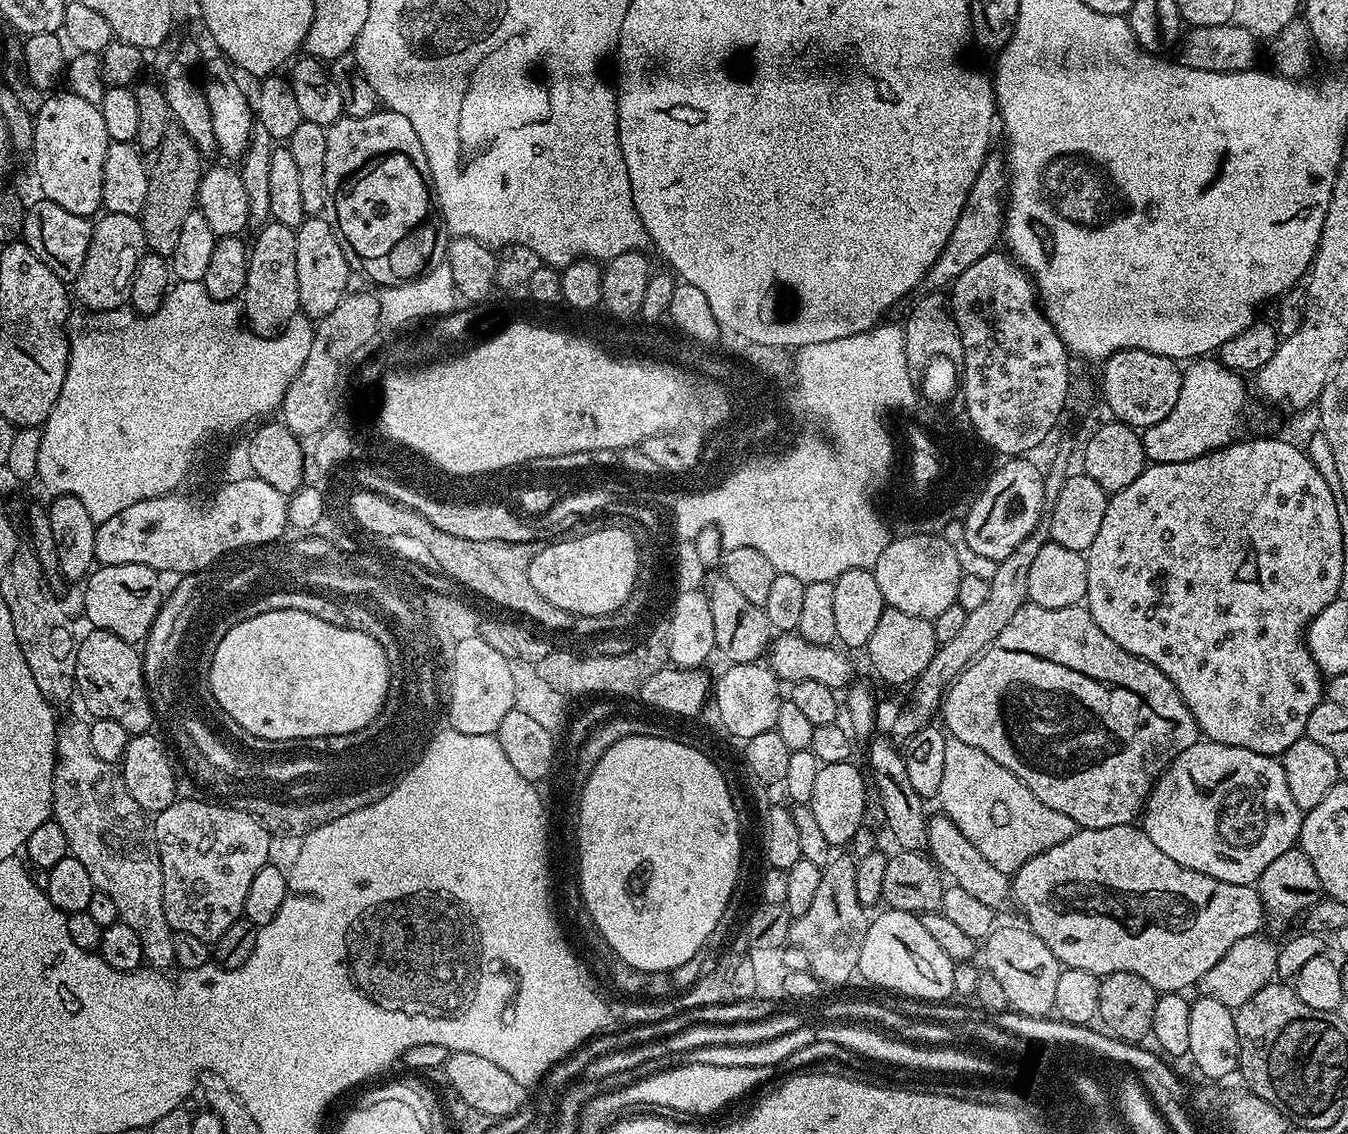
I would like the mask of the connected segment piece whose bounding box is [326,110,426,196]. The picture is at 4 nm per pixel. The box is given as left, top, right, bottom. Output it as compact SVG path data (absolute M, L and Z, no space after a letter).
M377 110L365 116L346 116L335 120L326 128L326 194L329 196L336 186L336 182L358 166L368 154L384 150L384 148L400 148L408 152L416 160L426 160L426 150L422 150L422 142L418 142L418 134L414 134L414 126L402 114Z

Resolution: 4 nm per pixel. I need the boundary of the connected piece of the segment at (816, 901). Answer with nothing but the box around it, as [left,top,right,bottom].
[788,854,870,985]

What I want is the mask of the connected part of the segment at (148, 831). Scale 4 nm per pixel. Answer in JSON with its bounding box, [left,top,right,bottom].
[52,719,177,969]

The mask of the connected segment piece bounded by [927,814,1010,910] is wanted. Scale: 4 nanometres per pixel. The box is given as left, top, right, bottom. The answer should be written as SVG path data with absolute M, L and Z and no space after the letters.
M937 814L929 819L927 851L936 867L951 883L962 886L962 890L967 890L985 906L1003 910L1010 904L1009 873L998 870L990 862L986 862L986 858L978 854L978 848L966 838L966 834L962 834L962 830L958 830L958 826L954 826L949 816Z

